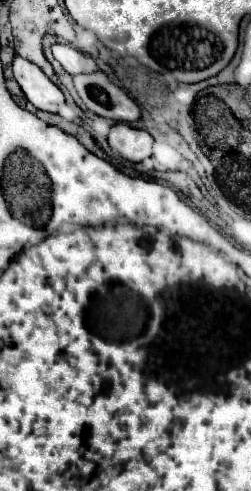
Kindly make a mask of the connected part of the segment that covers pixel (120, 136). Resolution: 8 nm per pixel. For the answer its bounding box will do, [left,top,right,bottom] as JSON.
[108,122,152,162]

